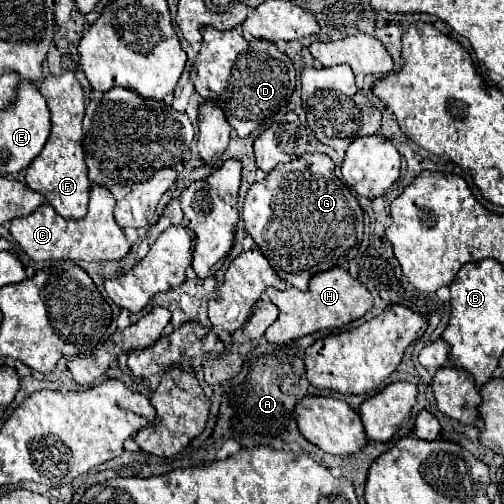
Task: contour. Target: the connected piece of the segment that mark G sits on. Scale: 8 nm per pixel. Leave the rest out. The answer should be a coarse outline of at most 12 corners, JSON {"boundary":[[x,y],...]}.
{"boundary":[[322,152],[280,164],[242,220],[298,290],[348,268],[364,228]]}

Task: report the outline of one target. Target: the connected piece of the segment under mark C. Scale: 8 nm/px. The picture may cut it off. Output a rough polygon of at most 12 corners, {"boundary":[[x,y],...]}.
{"boundary":[[92,186],[88,214],[50,204],[10,222],[40,260],[120,260],[130,252],[114,196]]}

